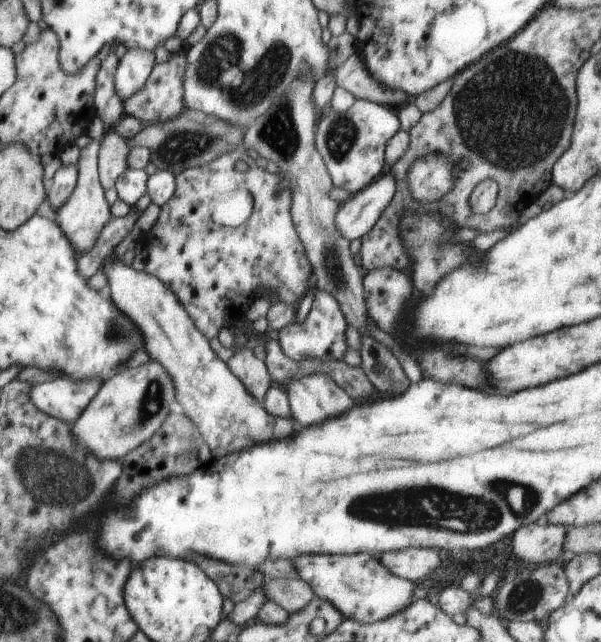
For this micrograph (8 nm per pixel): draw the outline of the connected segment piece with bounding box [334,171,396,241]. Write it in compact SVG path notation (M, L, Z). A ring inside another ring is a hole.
M385 171L376 181L355 193L334 216L340 234L348 241L361 239L380 220L395 192L394 174Z

